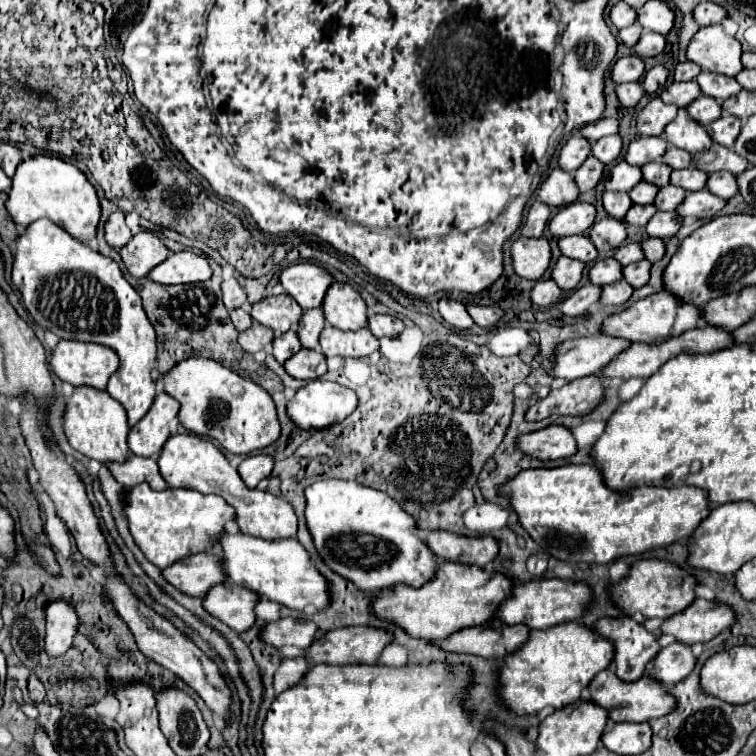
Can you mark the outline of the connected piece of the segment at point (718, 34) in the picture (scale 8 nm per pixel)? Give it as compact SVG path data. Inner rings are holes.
M722 24L700 28L686 50L690 62L696 62L702 70L724 76L736 76L742 70L740 54L740 42L734 36L728 36Z

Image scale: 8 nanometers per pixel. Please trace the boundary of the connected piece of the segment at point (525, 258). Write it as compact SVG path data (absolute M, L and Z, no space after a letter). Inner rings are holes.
M520 236L514 240L512 248L512 266L520 278L540 280L550 264L550 244L542 238L526 238Z

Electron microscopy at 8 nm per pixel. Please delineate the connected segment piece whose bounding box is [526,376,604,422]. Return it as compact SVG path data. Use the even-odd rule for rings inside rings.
M596 376L578 378L562 386L560 390L552 390L546 398L532 404L526 412L528 422L544 420L548 416L584 416L592 412L602 402L604 386L596 382Z

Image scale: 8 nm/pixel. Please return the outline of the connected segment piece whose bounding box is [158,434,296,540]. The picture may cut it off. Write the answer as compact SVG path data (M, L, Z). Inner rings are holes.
M172 434L160 452L158 466L170 488L192 488L200 494L216 494L224 498L236 512L234 522L238 524L240 532L266 540L296 536L296 514L292 506L288 506L282 496L246 488L236 468L230 466L228 458L210 440L194 434Z

